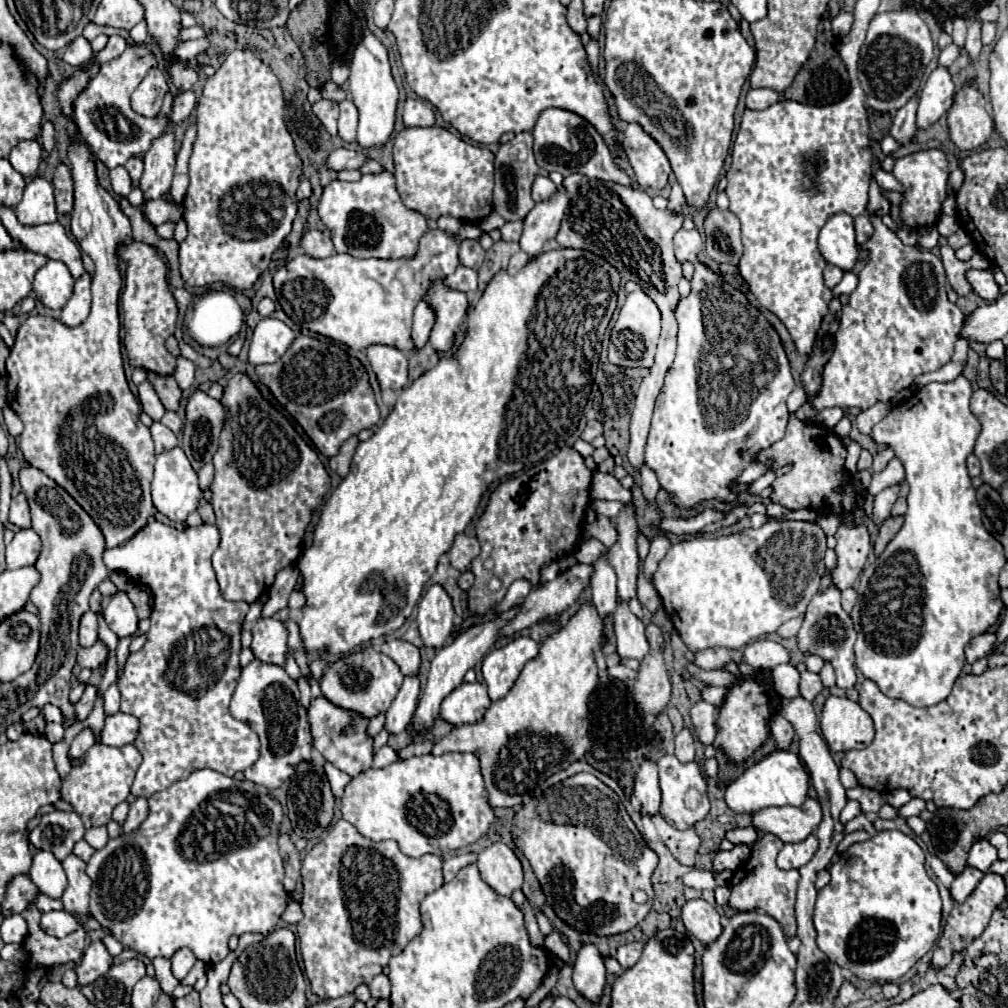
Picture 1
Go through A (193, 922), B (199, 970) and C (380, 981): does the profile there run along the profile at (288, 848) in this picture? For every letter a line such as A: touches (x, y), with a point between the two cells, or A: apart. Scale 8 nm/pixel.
A: touches (283, 866)
B: apart
C: apart

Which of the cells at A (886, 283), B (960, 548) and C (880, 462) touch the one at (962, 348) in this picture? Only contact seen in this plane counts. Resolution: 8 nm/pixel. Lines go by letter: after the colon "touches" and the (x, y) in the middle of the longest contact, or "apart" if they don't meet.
A: touches (939, 367)
B: touches (938, 381)
C: apart

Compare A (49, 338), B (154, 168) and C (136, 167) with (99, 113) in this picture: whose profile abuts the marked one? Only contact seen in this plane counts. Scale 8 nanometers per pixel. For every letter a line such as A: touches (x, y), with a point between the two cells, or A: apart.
A: touches (86, 143)
B: touches (154, 140)
C: touches (134, 157)

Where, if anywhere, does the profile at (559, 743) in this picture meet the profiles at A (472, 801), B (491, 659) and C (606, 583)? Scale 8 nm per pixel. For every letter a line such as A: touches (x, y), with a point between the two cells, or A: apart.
A: touches (479, 770)
B: touches (518, 675)
C: touches (596, 610)

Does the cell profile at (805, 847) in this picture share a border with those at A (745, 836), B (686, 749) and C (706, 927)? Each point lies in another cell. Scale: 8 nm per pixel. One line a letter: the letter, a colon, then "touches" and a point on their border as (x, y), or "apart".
A: apart
B: apart
C: apart

